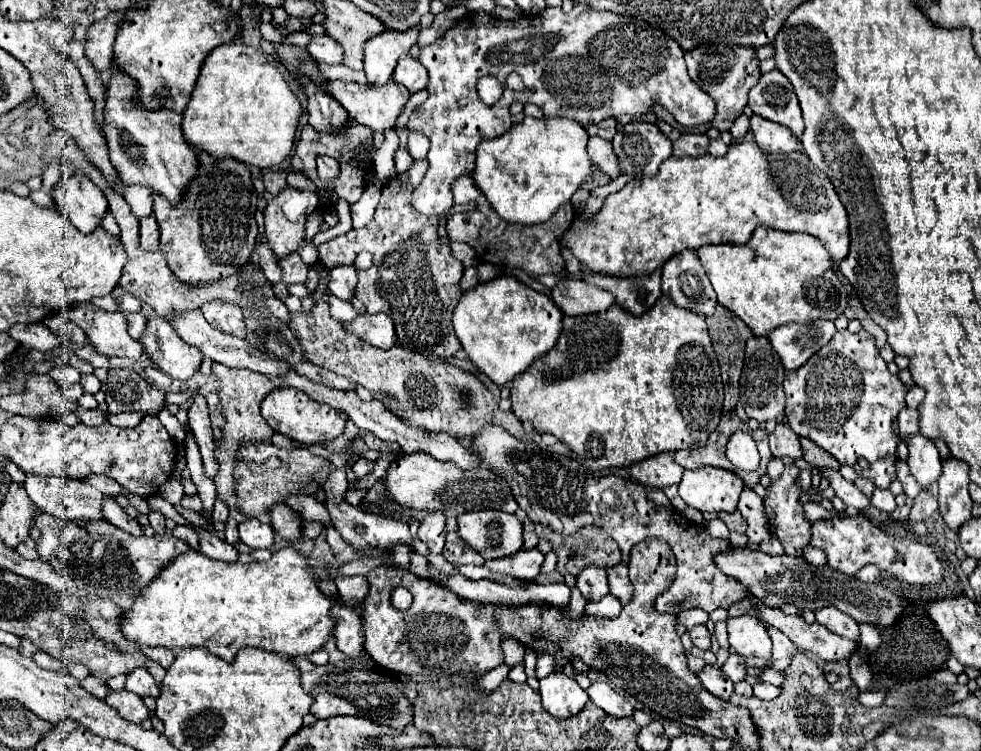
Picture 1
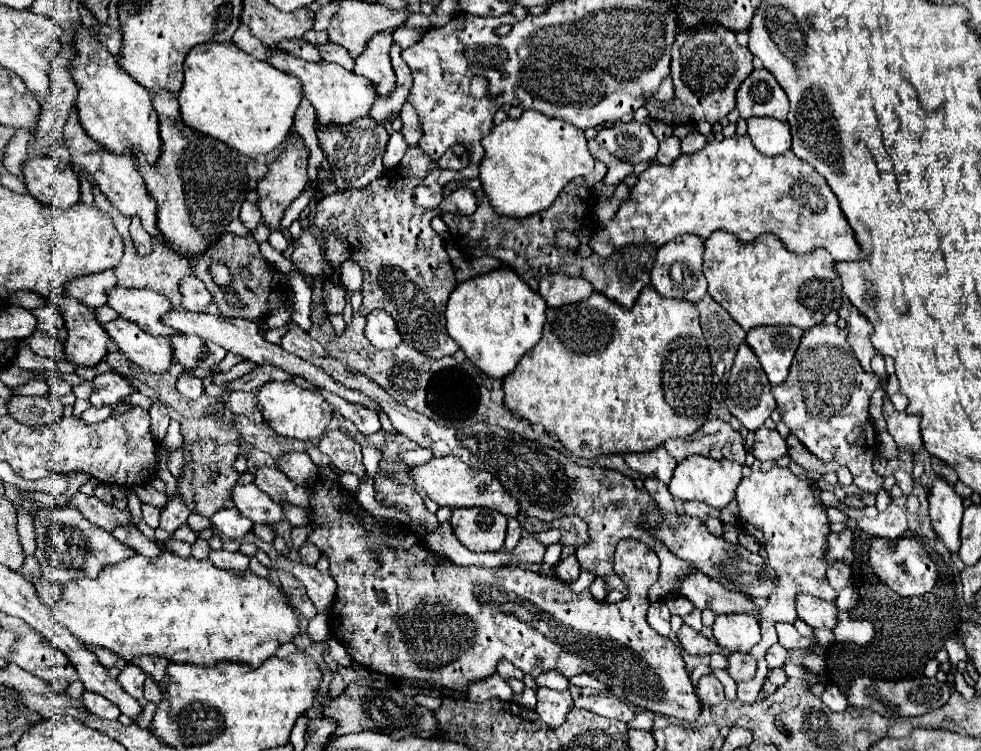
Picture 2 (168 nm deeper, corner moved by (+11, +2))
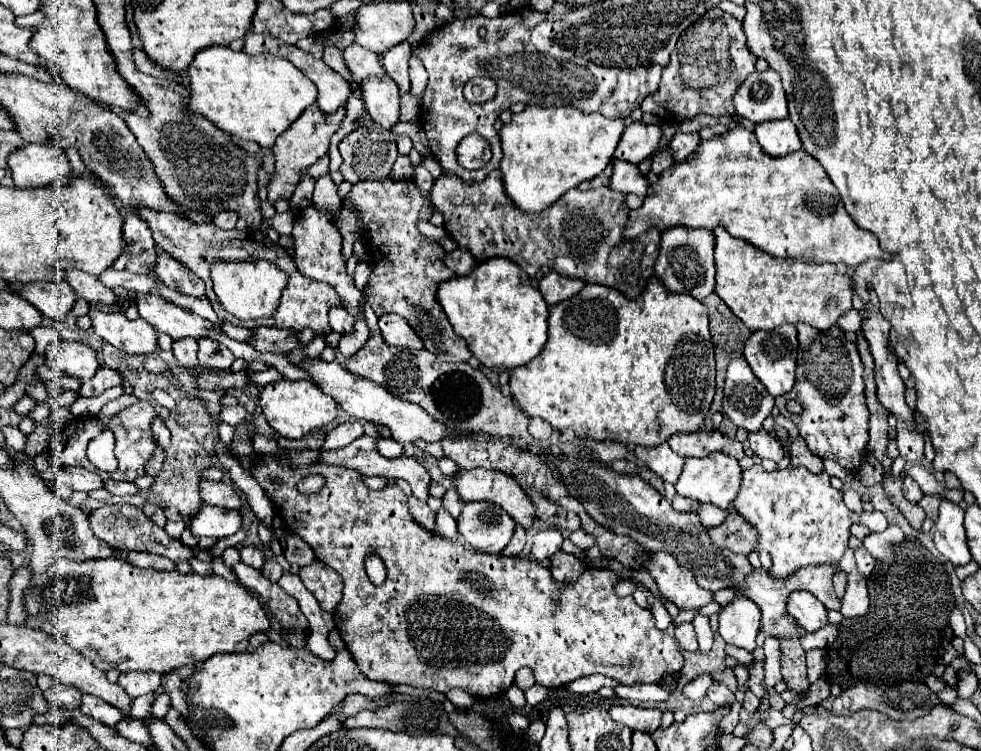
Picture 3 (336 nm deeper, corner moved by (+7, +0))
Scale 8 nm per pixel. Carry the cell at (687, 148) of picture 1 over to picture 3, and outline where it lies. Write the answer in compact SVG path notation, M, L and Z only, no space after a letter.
M665 148L663 152L657 152L653 158L651 158L651 170L655 172L655 174L661 174L663 170L667 170L667 168L671 168L673 166L673 158L671 158L671 150L669 148Z

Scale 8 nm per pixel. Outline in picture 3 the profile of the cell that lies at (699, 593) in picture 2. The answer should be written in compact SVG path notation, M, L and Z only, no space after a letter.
M651 552L647 570L655 578L661 594L681 610L697 610L715 600L713 592L703 590L691 570L681 566L667 552Z

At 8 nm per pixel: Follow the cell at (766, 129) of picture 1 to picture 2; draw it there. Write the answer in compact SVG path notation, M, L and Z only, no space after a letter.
M749 118L749 136L761 154L777 156L791 150L789 124L775 118Z

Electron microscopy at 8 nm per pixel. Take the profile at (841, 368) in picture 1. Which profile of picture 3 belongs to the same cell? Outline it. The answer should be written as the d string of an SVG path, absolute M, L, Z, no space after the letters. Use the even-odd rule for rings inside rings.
M803 322L797 324L799 354L797 354L797 380L791 392L779 396L775 406L797 428L809 450L821 460L835 460L849 472L859 472L867 456L869 438L869 410L863 394L863 366L857 354L855 342L845 338L839 326L831 330L815 330ZM789 400L797 400L803 406L801 414L791 414L785 406Z

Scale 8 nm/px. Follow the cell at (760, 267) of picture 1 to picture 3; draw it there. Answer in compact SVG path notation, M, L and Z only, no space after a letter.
M717 226L715 234L715 294L751 330L771 330L783 322L805 322L817 330L831 328L841 314L851 310L851 268L841 264L809 266L789 258L775 258L731 236Z

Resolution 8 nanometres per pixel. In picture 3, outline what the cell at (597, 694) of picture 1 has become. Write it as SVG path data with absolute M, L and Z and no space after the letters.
M623 704L623 706L611 706L607 712L611 714L611 718L615 722L629 726L631 730L641 730L641 732L653 734L661 724L661 712L659 710L647 710L647 708Z

